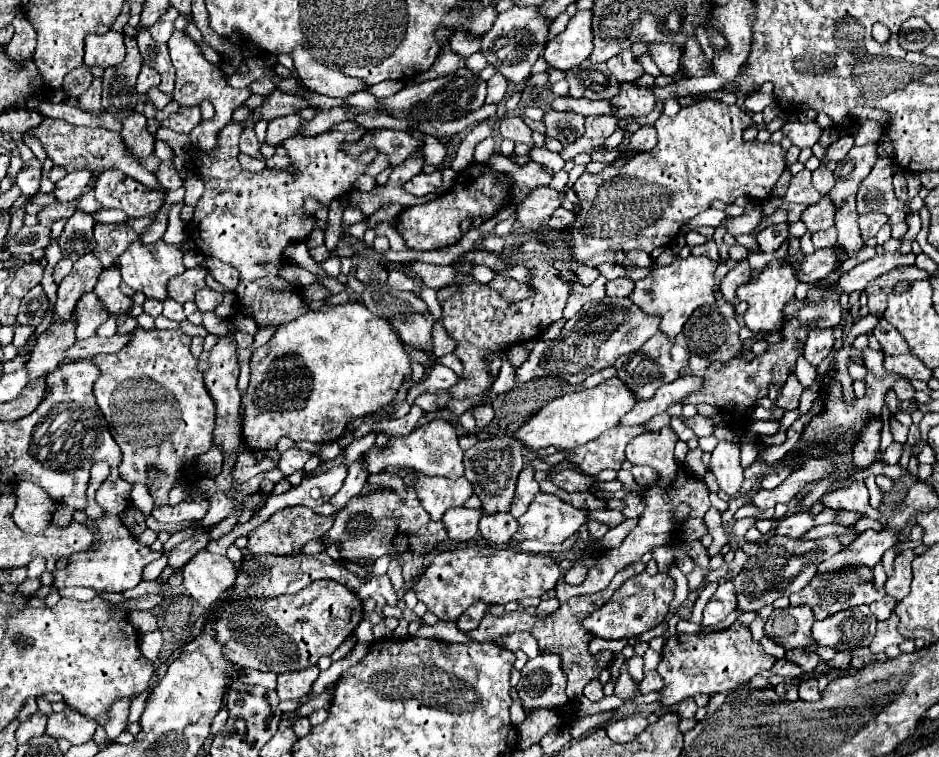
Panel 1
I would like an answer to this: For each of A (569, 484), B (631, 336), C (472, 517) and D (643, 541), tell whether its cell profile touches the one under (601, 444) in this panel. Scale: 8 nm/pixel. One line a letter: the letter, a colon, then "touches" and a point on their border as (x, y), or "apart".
A: touches (588, 474)
B: apart
C: apart
D: touches (629, 441)

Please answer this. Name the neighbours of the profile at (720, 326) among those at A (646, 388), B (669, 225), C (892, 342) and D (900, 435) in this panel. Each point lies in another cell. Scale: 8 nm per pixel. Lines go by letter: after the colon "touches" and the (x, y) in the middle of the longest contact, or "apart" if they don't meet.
A: touches (686, 343)
B: apart
C: apart
D: apart

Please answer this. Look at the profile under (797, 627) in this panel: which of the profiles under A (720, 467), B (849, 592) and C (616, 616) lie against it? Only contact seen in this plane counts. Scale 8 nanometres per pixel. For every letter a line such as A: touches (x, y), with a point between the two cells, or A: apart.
A: apart
B: touches (807, 606)
C: apart

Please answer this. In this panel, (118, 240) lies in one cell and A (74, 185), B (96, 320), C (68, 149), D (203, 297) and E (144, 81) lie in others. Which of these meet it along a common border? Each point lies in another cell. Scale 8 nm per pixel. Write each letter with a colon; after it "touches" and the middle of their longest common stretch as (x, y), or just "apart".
A: apart
B: apart
C: apart
D: apart
E: apart

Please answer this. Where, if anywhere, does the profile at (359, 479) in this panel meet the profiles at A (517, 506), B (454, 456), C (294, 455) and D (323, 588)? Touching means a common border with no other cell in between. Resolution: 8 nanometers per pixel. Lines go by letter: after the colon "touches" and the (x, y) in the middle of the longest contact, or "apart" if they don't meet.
A: apart
B: touches (364, 466)
C: apart
D: apart

